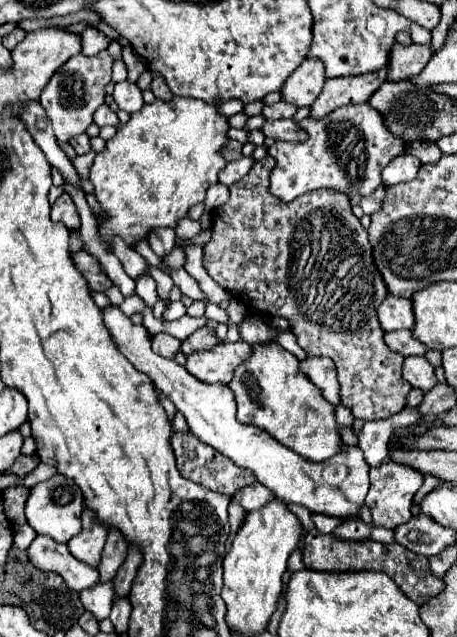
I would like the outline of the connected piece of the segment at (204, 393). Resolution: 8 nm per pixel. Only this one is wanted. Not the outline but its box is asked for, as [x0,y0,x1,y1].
[104,307,368,517]

